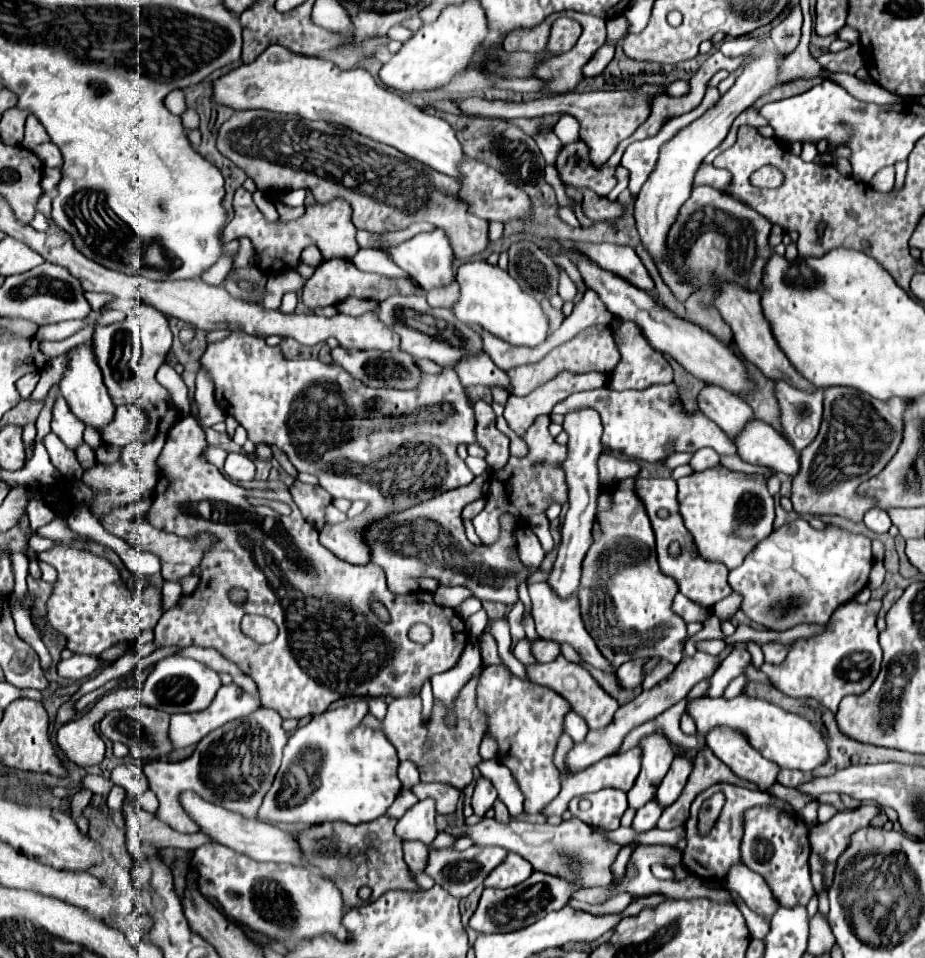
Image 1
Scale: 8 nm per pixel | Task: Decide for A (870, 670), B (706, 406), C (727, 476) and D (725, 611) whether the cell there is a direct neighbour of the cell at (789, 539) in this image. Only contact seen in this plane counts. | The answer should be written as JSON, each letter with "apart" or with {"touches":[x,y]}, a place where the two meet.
{"A":{"touches":[837,607]},"B":"apart","C":{"touches":[751,550]},"D":{"touches":[741,598]}}

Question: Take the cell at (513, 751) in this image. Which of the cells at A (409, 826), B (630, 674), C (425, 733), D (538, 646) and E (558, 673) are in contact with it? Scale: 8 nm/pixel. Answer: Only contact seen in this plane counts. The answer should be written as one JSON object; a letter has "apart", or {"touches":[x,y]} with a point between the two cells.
{"A":"apart","B":"apart","C":{"touches":[477,706]},"D":"apart","E":{"touches":[552,690]}}

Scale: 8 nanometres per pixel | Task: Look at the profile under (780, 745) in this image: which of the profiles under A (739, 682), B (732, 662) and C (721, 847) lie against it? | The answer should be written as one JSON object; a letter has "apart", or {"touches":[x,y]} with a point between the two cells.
{"A":{"touches":[732,697]},"B":{"touches":[712,696]},"C":"apart"}

